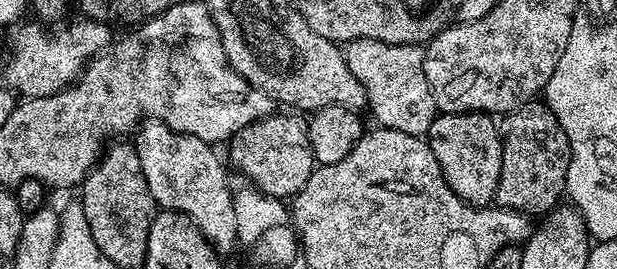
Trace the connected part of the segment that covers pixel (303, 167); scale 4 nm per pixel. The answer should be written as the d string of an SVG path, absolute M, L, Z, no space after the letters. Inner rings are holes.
M274 112L247 124L233 139L233 158L248 181L264 194L282 200L292 199L312 176L315 163L309 139L309 123L297 112Z

